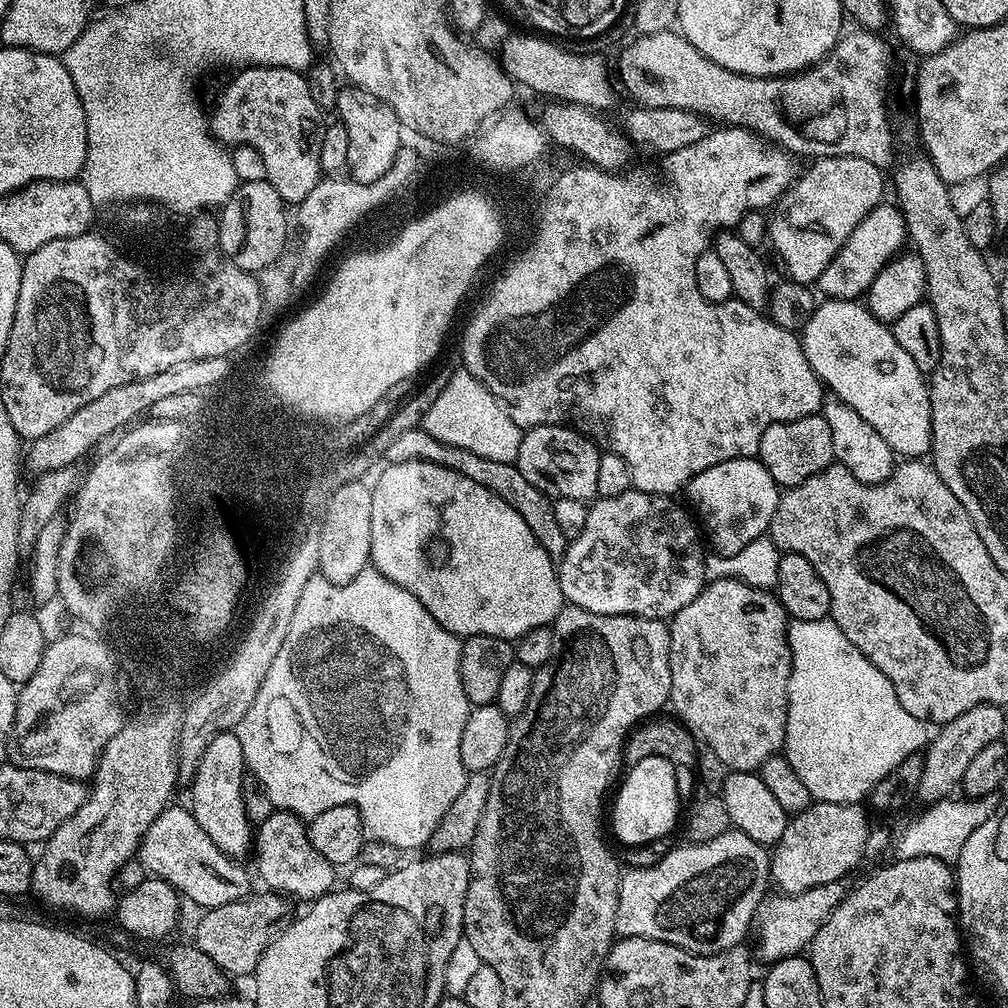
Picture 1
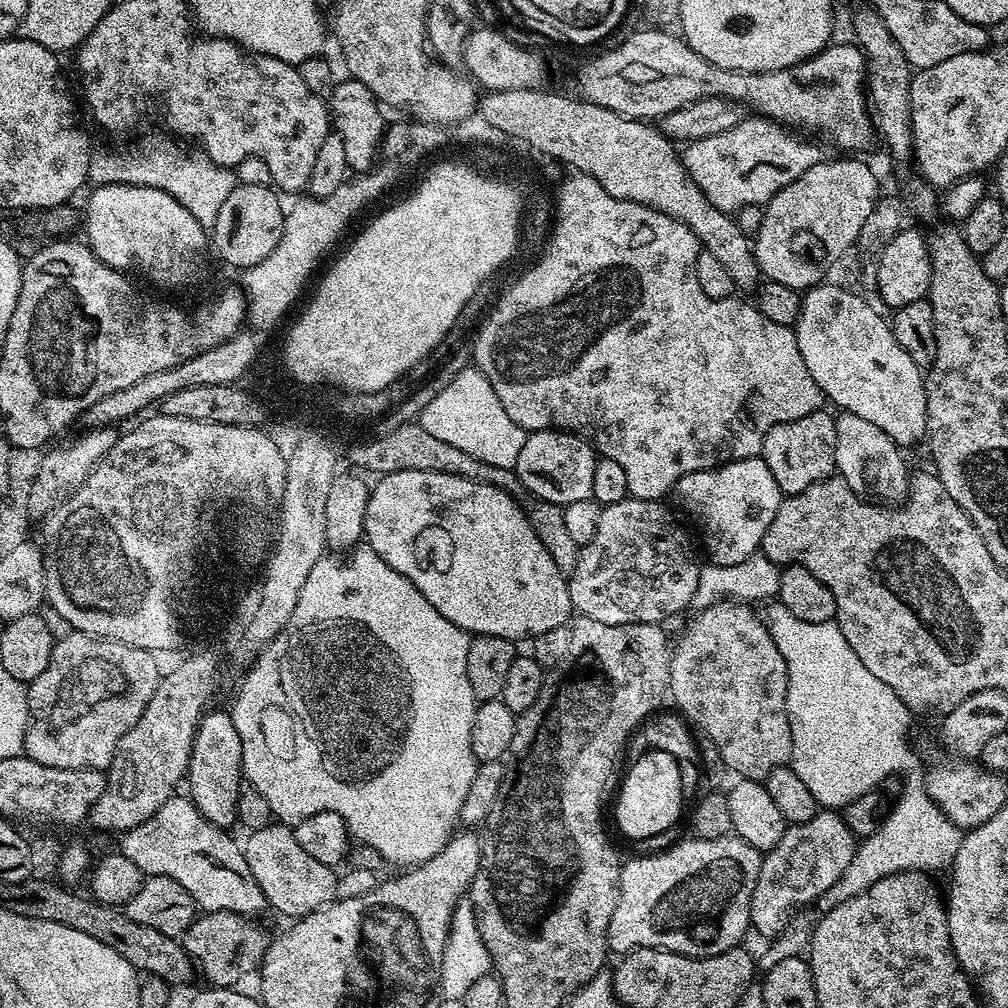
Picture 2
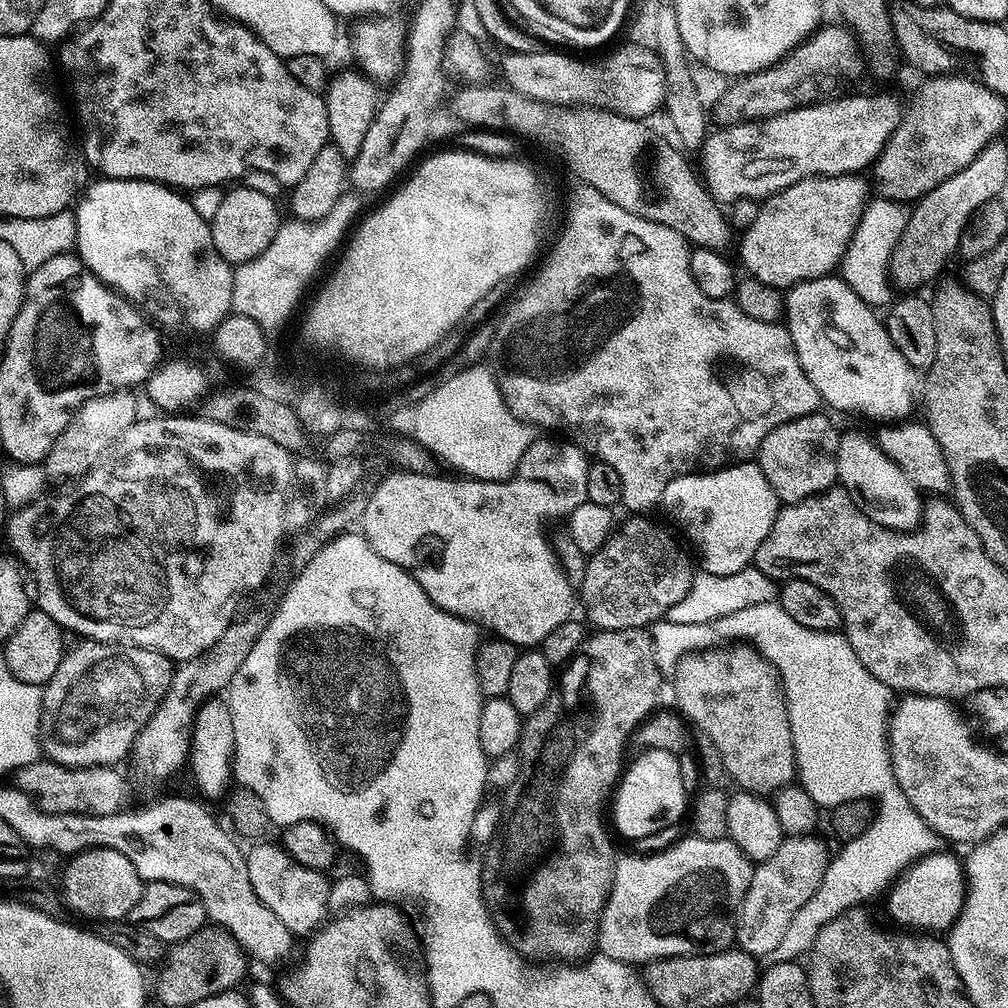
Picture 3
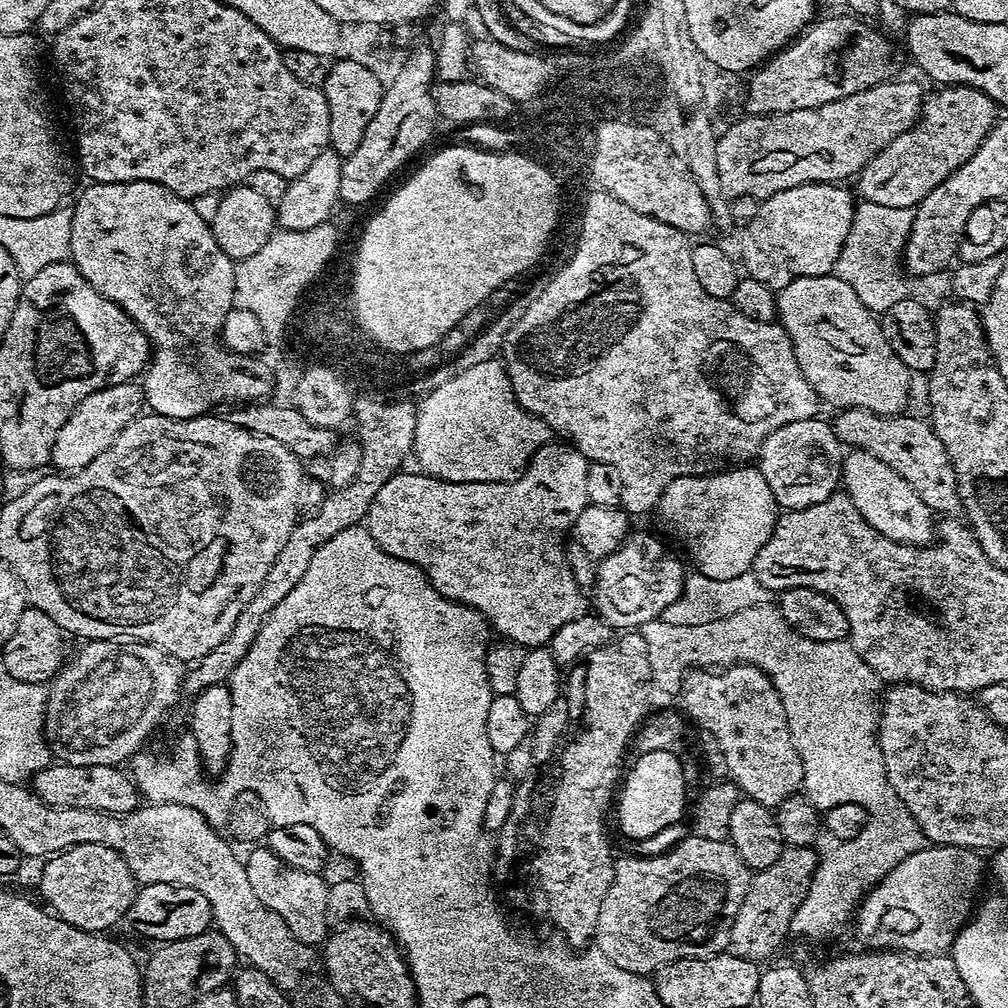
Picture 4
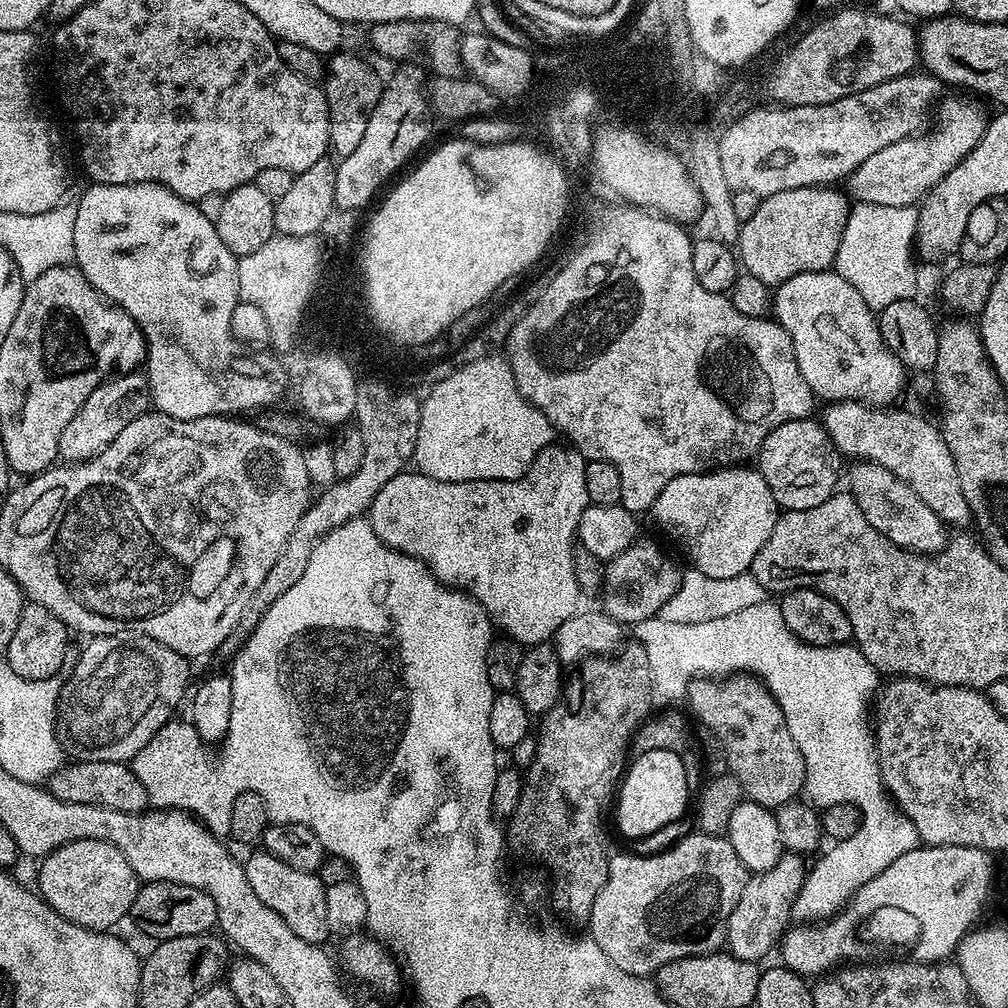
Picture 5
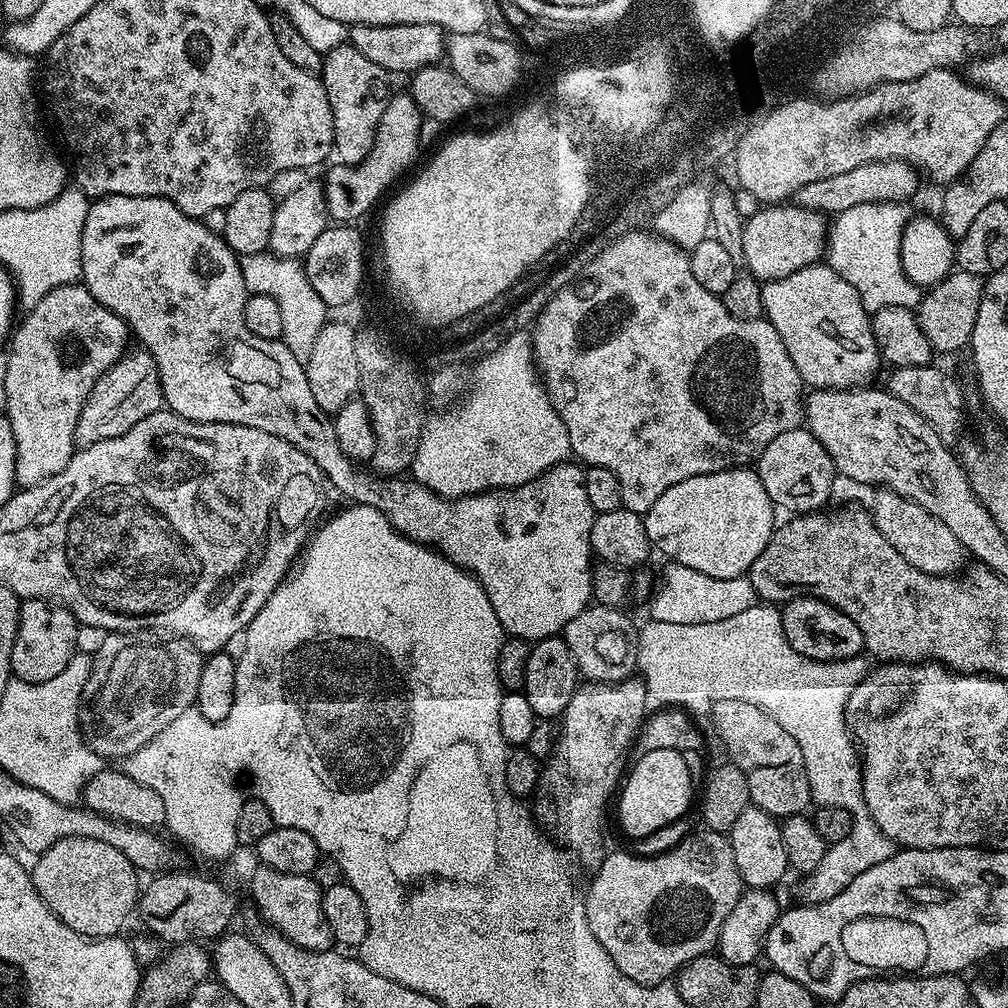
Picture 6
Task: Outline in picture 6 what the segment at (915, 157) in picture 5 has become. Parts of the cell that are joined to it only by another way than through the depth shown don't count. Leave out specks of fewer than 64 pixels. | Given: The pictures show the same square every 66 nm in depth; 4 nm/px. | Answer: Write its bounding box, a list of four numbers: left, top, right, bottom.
[794,160,921,214]

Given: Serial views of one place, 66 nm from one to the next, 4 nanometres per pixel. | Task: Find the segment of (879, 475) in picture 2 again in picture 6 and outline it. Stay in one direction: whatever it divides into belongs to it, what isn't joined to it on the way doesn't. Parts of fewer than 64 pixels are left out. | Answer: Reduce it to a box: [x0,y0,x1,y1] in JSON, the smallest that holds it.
[870,487,966,575]

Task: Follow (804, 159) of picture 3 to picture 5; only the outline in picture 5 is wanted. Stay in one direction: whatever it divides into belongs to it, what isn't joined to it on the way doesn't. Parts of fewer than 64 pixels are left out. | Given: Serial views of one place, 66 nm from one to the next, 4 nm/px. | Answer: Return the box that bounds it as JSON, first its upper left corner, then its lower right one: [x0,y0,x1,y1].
[720,74,942,198]

